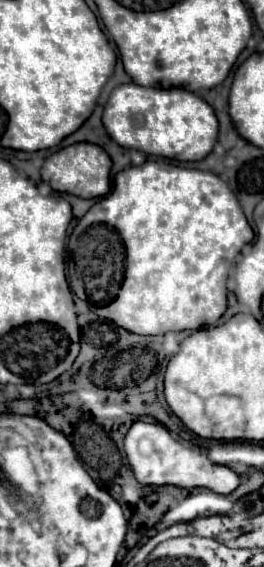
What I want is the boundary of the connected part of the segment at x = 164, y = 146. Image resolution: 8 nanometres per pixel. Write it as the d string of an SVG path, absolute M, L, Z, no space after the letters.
M134 82L120 84L112 90L110 100L104 108L102 116L106 132L124 148L134 148L144 154L172 158L178 162L198 162L204 156L212 152L212 146L218 138L218 120L214 116L214 110L196 94L184 90L184 88L146 88L138 86Z

